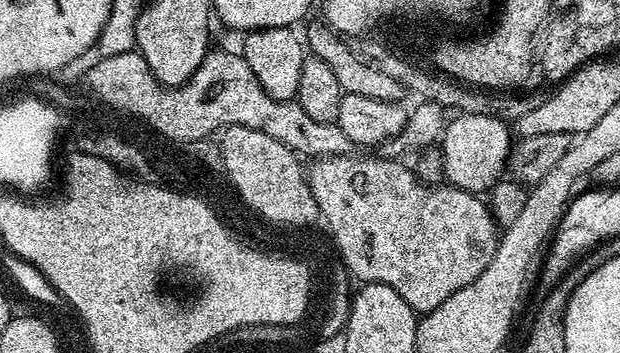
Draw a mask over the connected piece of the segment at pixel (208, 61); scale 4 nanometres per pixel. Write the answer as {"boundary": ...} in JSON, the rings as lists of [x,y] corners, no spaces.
{"boundary":[[[216,48],[206,52],[195,74],[179,88],[167,88],[159,83],[153,77],[151,66],[147,66],[136,50],[101,56],[98,64],[91,65],[89,73],[84,74],[83,81],[107,106],[127,108],[129,113],[139,112],[144,121],[153,121],[159,134],[177,146],[208,141],[213,131],[216,133],[222,126],[238,124],[271,134],[271,138],[283,142],[301,158],[346,155],[350,143],[337,123],[315,122],[296,99],[271,98],[271,94],[259,86],[259,78],[251,74],[251,66],[247,66],[240,51],[224,52]]]}

